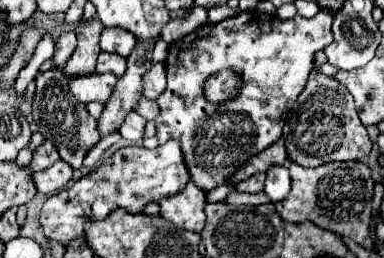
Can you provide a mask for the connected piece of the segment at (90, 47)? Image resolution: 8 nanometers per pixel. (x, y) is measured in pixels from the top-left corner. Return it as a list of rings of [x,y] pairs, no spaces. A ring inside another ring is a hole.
[[[80,18],[80,22],[76,24],[76,34],[78,34],[78,46],[74,50],[74,54],[70,56],[68,64],[66,64],[66,74],[68,76],[84,76],[84,74],[94,74],[94,66],[96,66],[96,58],[100,54],[100,32],[104,30],[100,18]]]

